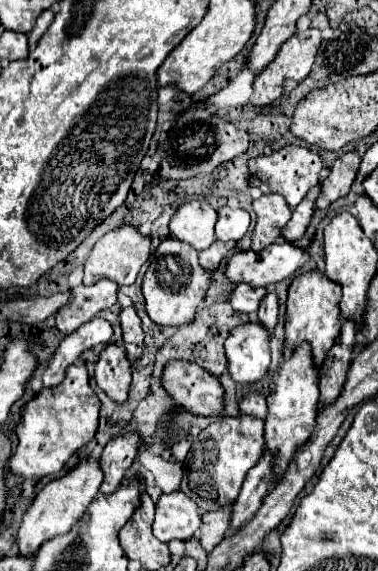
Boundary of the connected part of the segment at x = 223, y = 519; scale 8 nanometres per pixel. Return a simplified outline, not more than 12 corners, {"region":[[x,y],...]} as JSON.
{"region":[[230,506],[202,514],[200,544],[210,554],[224,540]]}

